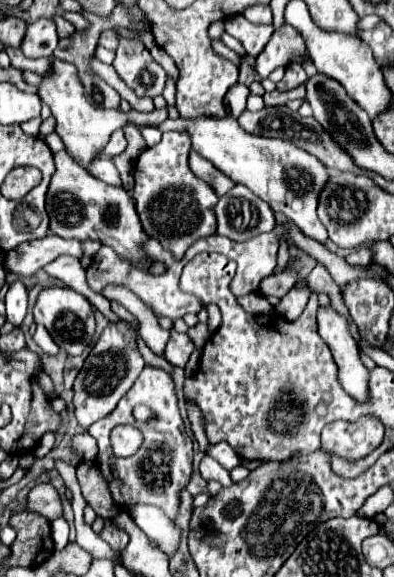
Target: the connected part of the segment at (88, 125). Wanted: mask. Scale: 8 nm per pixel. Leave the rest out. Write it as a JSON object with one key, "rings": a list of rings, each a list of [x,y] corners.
{"rings":[[[52,60],[50,72],[46,76],[42,76],[42,82],[38,86],[38,94],[40,98],[50,106],[52,116],[56,118],[56,134],[64,140],[66,150],[72,154],[72,158],[76,162],[80,162],[82,166],[88,166],[96,156],[98,150],[104,148],[104,144],[108,144],[108,138],[114,130],[122,128],[126,122],[132,122],[138,125],[152,124],[158,126],[168,119],[168,110],[166,107],[154,109],[150,113],[139,112],[131,109],[129,112],[122,110],[100,110],[88,104],[88,100],[84,98],[84,88],[80,84],[78,72],[74,64],[62,62],[62,60]]]}

